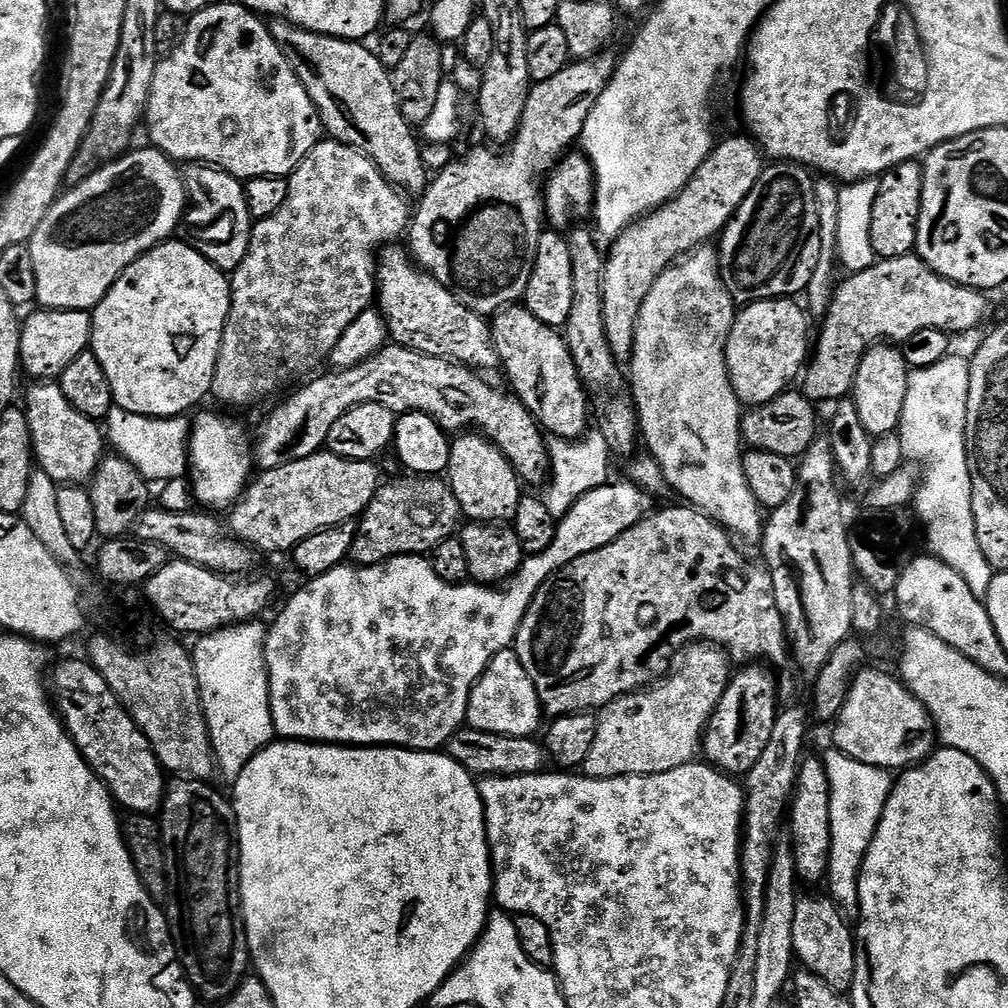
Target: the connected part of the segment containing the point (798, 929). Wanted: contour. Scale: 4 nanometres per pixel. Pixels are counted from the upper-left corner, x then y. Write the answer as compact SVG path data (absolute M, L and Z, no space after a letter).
M816 896L797 899L792 915L792 951L807 971L825 980L830 987L844 990L856 968L858 944L852 941L852 932L840 915L841 909L831 899L819 900Z

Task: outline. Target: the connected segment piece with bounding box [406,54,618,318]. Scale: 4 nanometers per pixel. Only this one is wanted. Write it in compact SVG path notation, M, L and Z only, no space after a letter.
M608 55L593 56L591 60L576 60L569 63L568 67L563 68L558 74L554 74L554 78L535 81L529 87L527 96L524 97L524 109L521 111L520 122L516 128L515 136L507 145L508 152L491 152L488 148L476 148L473 152L466 153L464 160L456 160L453 164L446 165L437 176L435 173L434 179L419 197L419 200L421 199L420 205L417 208L415 205L414 215L411 217L410 227L406 232L410 255L423 271L433 276L443 288L448 288L471 312L476 312L479 316L485 318L491 317L493 314L500 312L501 309L505 309L509 305L515 305L523 297L524 291L528 289L528 279L532 273L532 262L536 258L536 243L540 241L542 231L542 225L540 225L540 220L542 224L542 177L551 172L557 161L569 151L568 143L571 140L573 143L579 137L580 131L584 129L584 122L588 117L588 112L592 109L592 103L611 80L613 72L616 71L617 57Z

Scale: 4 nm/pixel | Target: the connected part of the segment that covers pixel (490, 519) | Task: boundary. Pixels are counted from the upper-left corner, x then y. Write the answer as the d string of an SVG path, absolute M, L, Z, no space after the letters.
M460 434L451 441L446 461L446 483L452 489L461 513L468 516L469 521L494 524L516 515L522 481L492 441L479 434Z

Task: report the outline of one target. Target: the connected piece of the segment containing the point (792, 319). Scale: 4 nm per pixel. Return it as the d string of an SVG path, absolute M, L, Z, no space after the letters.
M792 298L779 300L755 300L753 304L745 304L737 311L736 321L730 330L730 338L726 346L726 366L728 377L735 390L741 405L755 406L765 404L782 393L789 387L792 379L801 375L806 361L810 356L810 336L808 340L809 317L805 309Z

